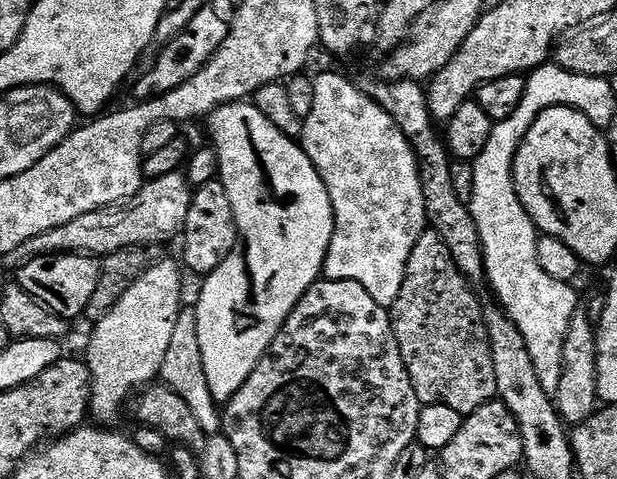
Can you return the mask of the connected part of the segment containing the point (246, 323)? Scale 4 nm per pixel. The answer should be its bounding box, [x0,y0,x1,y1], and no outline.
[195,102,333,406]

